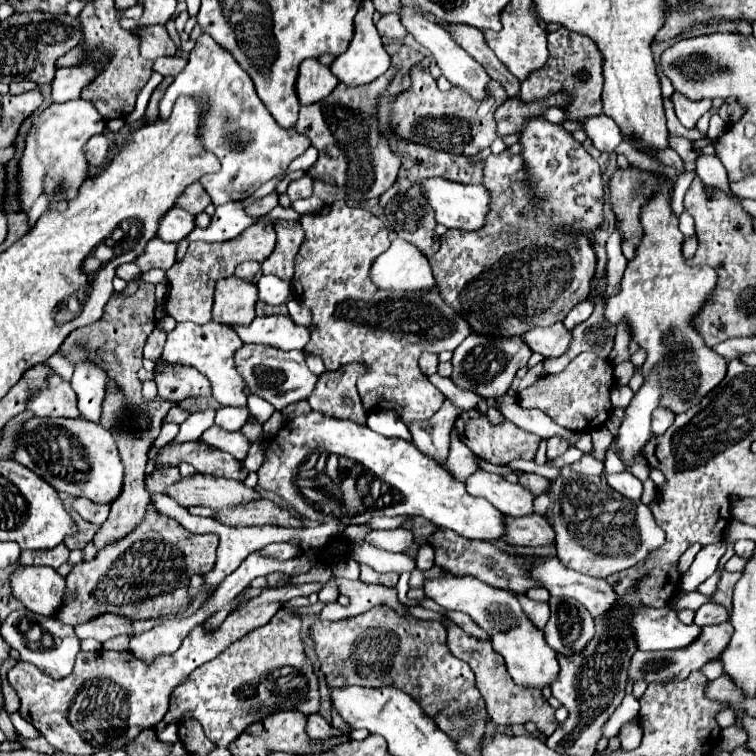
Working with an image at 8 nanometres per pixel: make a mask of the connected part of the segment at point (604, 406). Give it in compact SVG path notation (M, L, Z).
M583 352L579 354L563 372L559 374L547 374L539 378L533 386L525 388L519 392L519 406L523 408L539 408L545 412L555 424L573 430L573 418L583 418L585 428L583 430L593 430L605 424L611 412L611 400L609 392L615 386L613 378L613 366L609 360L599 358L593 352Z

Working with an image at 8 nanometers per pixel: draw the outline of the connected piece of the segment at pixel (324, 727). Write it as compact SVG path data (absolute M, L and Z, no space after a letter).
M321 714L307 716L307 736L311 738L327 738L331 734L331 724Z

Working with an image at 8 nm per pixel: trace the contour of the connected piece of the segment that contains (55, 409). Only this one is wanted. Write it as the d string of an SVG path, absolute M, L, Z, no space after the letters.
M57 374L49 376L49 386L29 400L29 410L41 418L79 418L77 394L71 384Z

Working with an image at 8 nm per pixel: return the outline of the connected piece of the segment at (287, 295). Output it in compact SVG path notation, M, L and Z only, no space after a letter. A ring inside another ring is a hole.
M261 276L257 288L259 300L267 304L287 304L293 298L293 286L277 276Z

